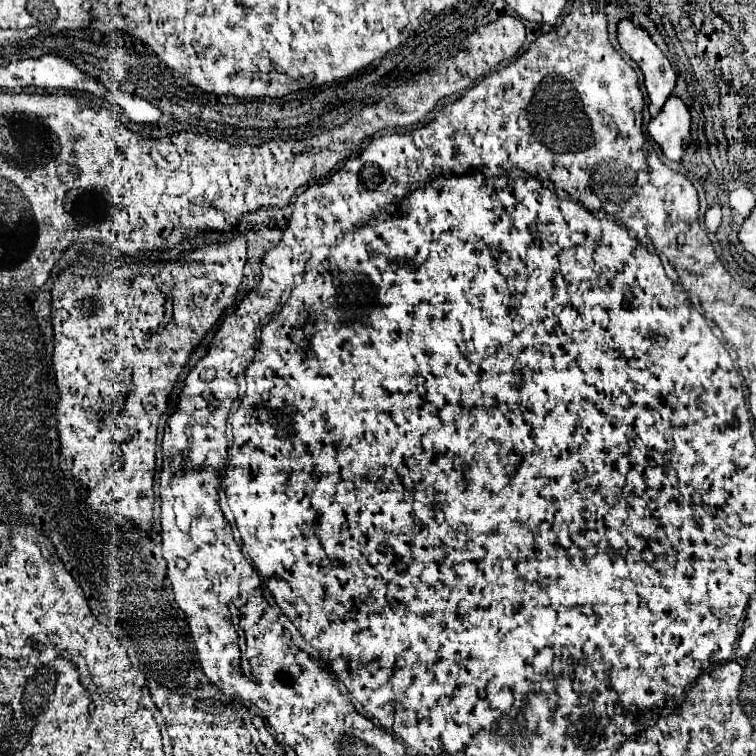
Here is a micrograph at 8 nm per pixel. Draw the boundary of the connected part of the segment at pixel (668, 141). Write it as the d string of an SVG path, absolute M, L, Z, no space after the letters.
M669 96L661 112L655 118L651 118L647 132L661 146L663 154L669 160L677 162L689 146L689 128L691 114L685 102L677 96Z

